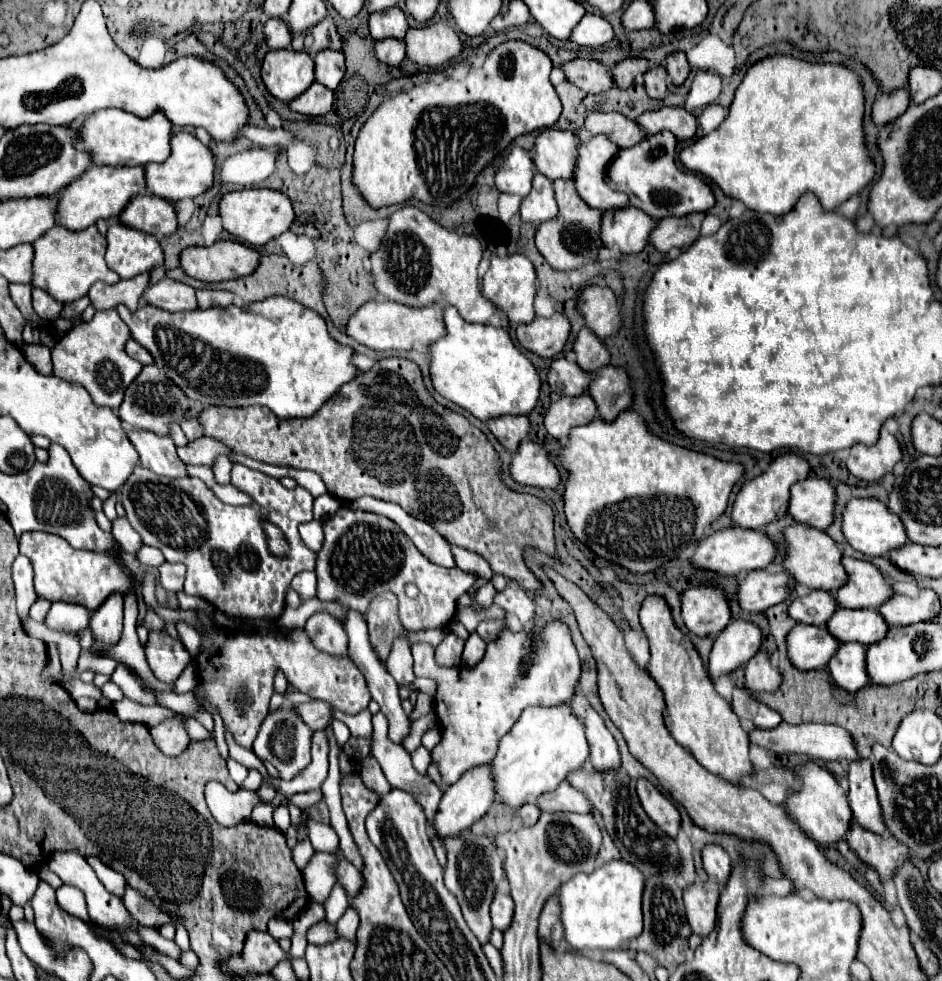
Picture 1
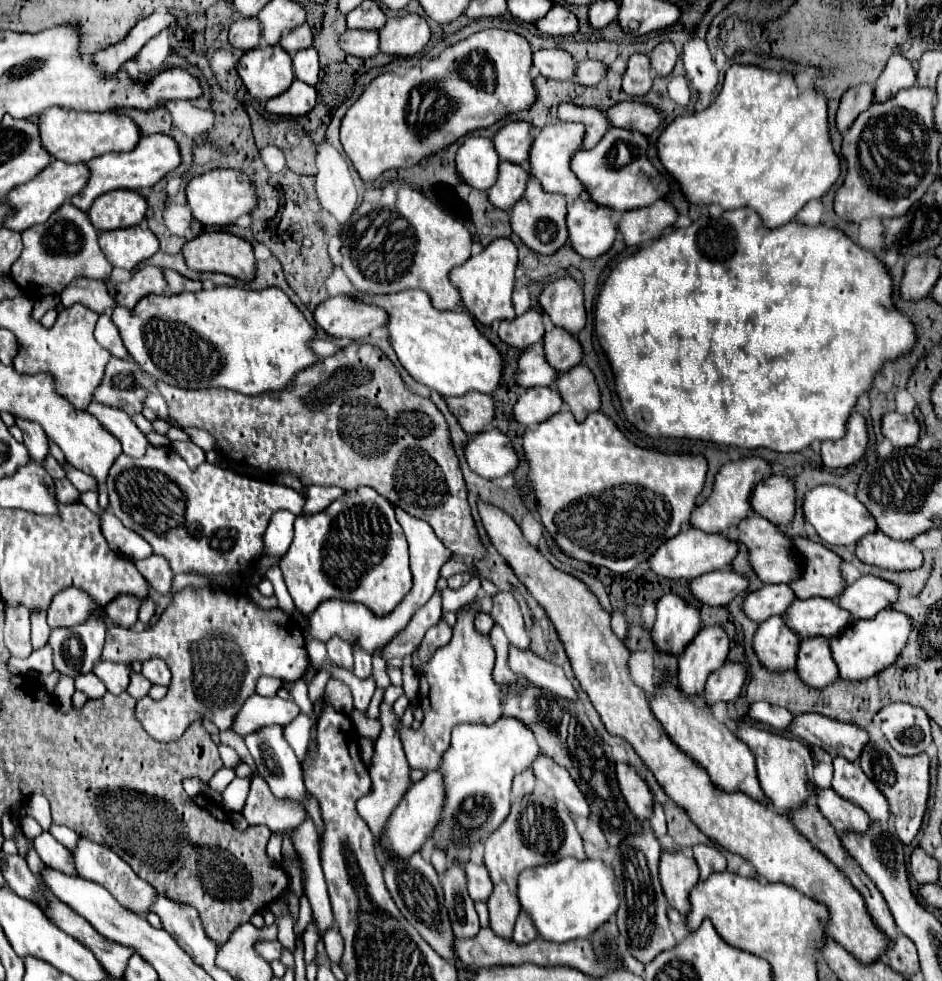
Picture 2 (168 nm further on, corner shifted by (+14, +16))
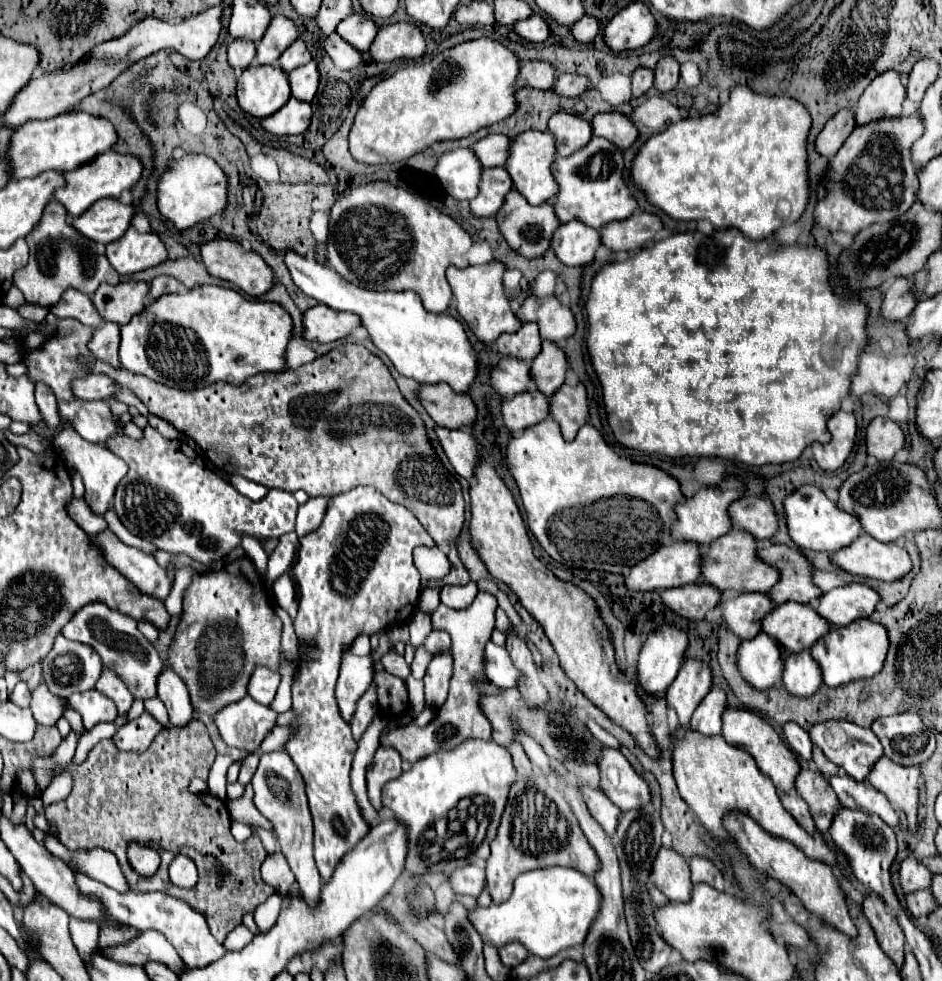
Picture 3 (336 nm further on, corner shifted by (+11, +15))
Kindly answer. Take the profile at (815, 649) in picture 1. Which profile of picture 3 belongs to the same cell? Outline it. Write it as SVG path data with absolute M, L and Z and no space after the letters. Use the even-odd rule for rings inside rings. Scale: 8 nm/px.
M761 631L757 637L741 641L737 665L741 669L741 675L753 687L777 687L781 683L781 673L785 667L785 649L765 631Z

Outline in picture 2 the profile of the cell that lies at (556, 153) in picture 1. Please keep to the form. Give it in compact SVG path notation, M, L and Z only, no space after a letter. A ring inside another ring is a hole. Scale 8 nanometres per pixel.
M508 122L496 132L492 140L494 140L494 150L498 152L500 160L508 160L512 164L524 166L530 156L534 134L528 122Z

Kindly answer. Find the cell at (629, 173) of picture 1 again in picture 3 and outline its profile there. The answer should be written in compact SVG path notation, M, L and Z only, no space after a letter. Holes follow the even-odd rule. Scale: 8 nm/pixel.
M593 137L581 151L569 157L557 157L553 173L557 173L557 181L561 185L561 193L557 193L553 203L561 223L579 219L589 227L601 229L601 225L625 219L639 209L631 187L623 179L623 149L603 137Z

